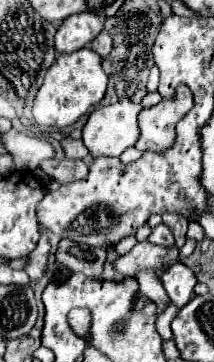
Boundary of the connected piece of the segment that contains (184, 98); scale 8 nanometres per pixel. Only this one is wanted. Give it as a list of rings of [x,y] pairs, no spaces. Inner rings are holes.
[[[180,84],[172,98],[160,100],[152,108],[144,108],[138,118],[140,138],[136,148],[140,152],[166,152],[170,146],[174,146],[176,124],[192,110],[192,106],[194,96],[190,88]]]

